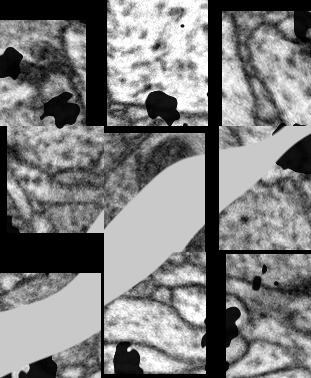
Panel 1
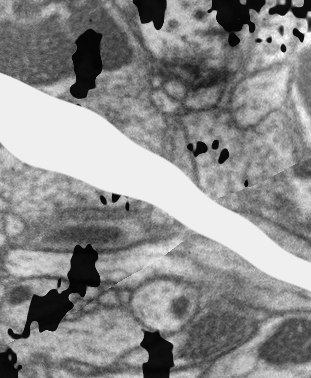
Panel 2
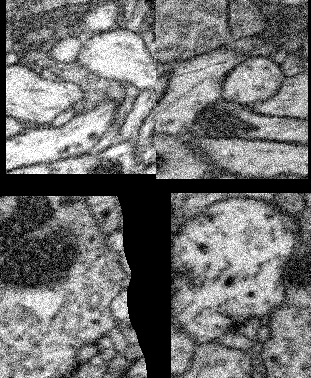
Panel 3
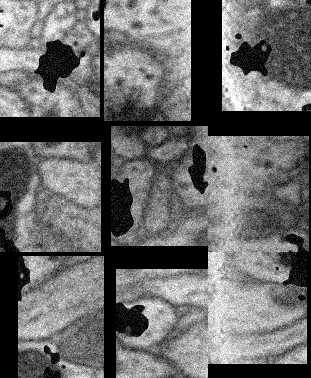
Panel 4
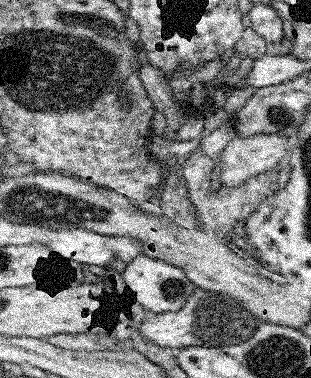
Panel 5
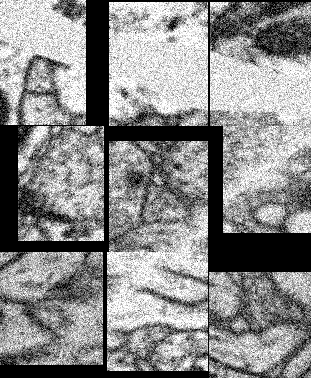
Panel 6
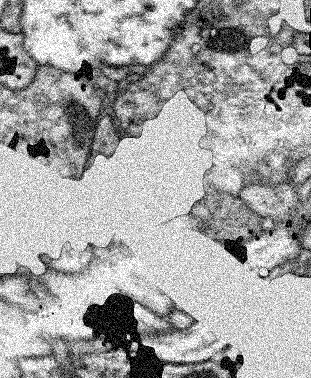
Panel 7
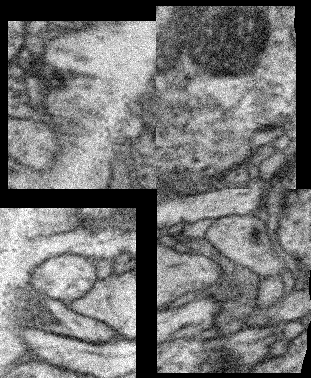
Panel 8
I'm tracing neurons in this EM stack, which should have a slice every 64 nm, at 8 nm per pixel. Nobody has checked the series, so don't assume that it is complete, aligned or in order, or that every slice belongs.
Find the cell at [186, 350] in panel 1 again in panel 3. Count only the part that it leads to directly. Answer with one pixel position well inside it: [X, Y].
[14, 91]

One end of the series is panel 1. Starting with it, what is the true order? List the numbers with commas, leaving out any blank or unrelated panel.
1, 7, 6, 3, 8, 2, 4, 5

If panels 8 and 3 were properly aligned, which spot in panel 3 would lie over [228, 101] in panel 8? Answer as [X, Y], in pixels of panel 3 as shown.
[46, 313]

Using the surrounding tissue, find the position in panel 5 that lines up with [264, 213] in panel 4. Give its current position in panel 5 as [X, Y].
[31, 198]

